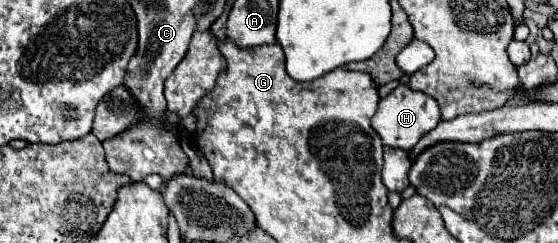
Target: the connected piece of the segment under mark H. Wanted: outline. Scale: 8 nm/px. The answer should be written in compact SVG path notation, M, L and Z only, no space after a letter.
M400 84L386 98L382 98L378 102L378 110L372 118L372 126L378 132L378 136L382 138L382 142L390 148L402 148L406 152L410 152L418 144L422 134L428 134L430 130L434 130L434 126L438 122L440 122L438 102L434 102L434 98L422 94L420 90L412 90L408 84Z

